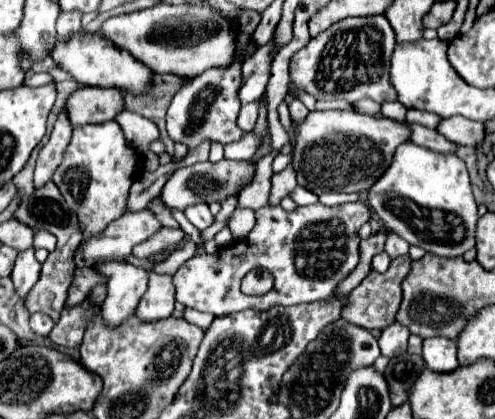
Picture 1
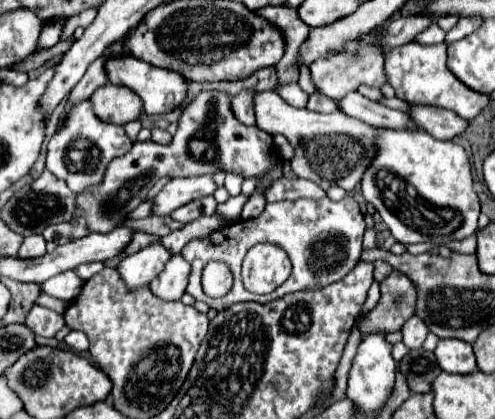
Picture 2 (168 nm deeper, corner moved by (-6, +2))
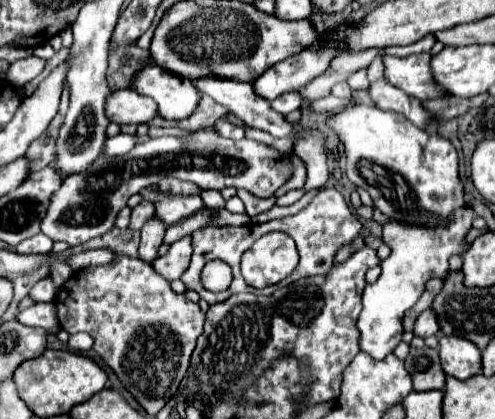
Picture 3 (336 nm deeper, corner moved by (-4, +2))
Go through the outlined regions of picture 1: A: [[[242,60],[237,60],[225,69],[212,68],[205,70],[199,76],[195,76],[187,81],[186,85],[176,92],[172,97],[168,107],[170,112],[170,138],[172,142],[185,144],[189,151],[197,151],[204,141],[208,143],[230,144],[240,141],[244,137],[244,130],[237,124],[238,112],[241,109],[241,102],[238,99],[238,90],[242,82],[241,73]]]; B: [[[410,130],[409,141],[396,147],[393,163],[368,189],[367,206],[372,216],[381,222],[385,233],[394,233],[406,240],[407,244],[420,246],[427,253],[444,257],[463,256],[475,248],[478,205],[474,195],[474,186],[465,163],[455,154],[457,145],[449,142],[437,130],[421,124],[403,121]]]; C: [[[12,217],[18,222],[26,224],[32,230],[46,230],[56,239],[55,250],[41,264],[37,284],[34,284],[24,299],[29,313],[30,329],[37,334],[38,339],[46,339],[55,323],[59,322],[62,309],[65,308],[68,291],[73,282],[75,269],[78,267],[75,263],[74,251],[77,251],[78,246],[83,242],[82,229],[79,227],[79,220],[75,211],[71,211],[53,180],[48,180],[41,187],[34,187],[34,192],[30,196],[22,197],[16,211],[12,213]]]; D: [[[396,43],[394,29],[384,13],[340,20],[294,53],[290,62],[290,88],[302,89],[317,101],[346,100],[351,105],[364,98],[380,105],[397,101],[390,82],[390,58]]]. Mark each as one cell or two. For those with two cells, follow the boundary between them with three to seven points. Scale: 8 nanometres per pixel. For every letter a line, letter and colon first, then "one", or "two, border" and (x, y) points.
A: one
B: two, border (409, 141), (434, 151), (454, 152)
C: two, border (29, 313), (42, 311), (54, 323)
D: one

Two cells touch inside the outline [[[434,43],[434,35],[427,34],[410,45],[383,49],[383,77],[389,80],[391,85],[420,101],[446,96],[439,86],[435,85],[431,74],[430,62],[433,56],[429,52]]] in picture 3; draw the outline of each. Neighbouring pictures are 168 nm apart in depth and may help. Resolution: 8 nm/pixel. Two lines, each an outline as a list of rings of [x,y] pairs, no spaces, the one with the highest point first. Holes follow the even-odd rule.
[[[427,34],[424,38],[420,38],[417,42],[414,42],[407,46],[394,46],[383,49],[383,55],[392,55],[398,57],[410,56],[413,54],[430,52],[432,46],[434,46],[435,38],[433,34]]]
[[[428,52],[405,57],[383,55],[384,75],[390,84],[420,101],[446,96],[435,85],[430,62],[433,56]]]

